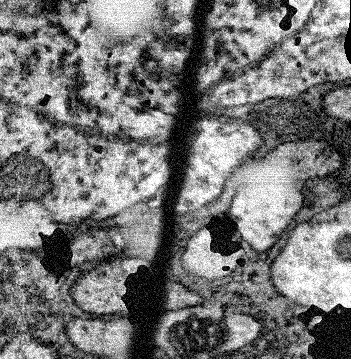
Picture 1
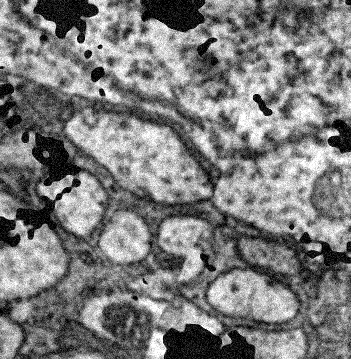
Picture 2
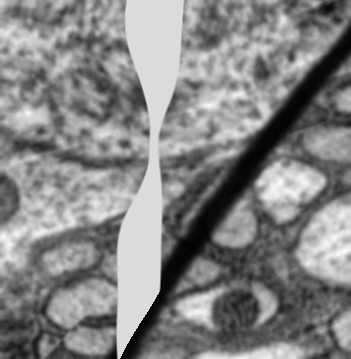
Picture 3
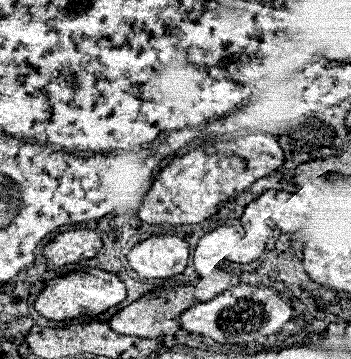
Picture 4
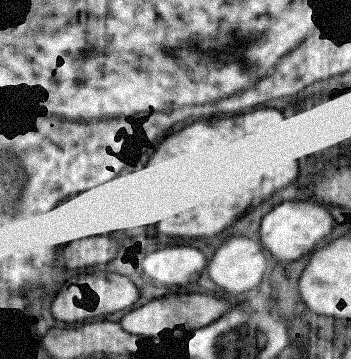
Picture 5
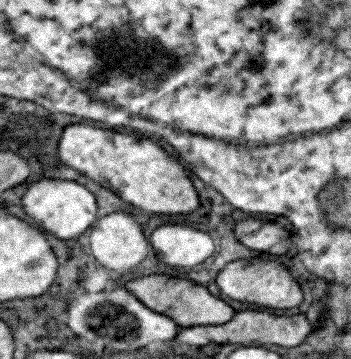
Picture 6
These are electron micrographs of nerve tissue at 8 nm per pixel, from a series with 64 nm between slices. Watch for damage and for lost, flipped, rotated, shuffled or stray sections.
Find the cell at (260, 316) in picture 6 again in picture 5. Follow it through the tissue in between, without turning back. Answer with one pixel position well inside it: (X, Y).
(108, 338)

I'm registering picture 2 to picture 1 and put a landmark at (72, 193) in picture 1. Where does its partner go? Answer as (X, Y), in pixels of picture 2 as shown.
(292, 204)

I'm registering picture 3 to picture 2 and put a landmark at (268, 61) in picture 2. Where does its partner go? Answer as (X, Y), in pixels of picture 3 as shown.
(67, 65)

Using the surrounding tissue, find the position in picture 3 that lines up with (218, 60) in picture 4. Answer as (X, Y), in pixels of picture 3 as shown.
(254, 76)

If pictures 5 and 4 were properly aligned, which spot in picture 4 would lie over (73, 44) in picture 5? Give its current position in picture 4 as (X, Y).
(66, 64)

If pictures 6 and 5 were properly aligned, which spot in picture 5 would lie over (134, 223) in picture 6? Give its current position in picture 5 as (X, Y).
(222, 246)

